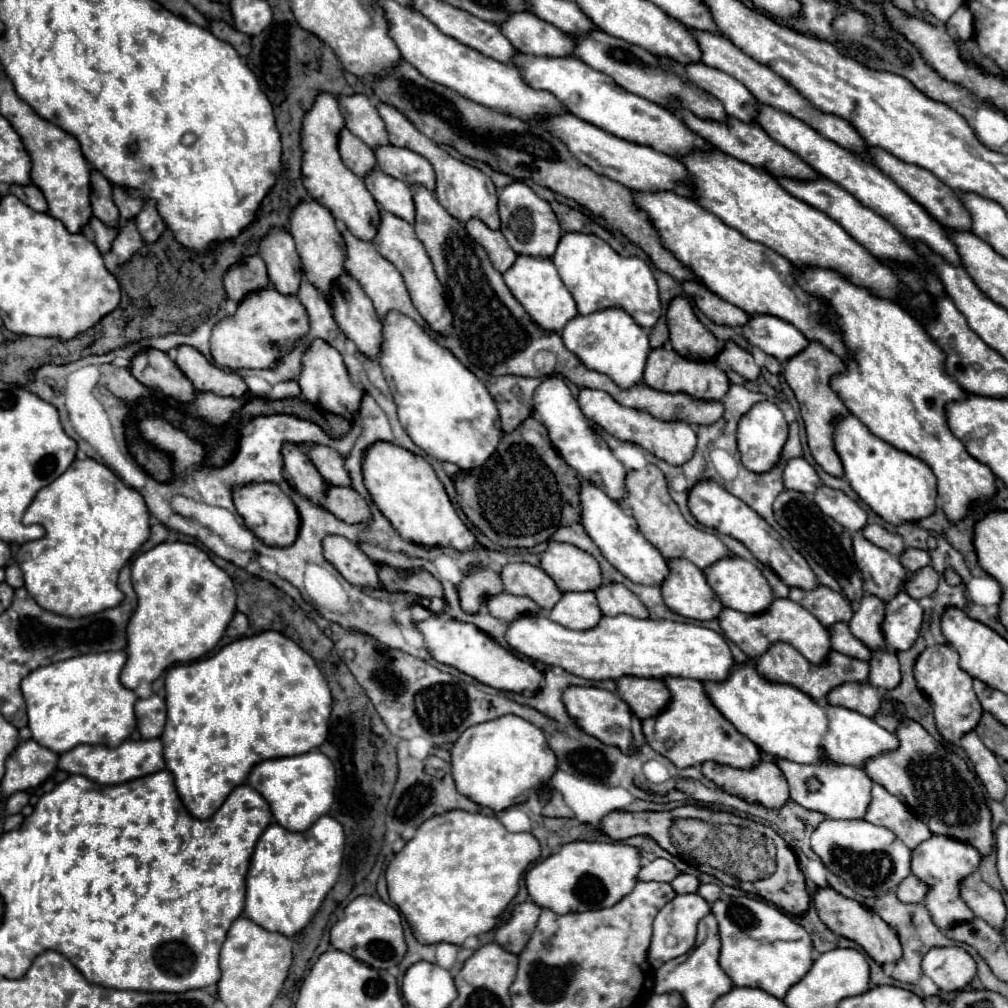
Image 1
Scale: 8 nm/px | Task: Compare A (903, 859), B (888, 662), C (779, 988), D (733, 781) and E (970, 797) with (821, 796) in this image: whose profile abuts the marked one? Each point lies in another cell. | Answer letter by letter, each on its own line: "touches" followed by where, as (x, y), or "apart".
A: touches (844, 819)
B: apart
C: apart
D: touches (782, 774)
E: touches (868, 776)

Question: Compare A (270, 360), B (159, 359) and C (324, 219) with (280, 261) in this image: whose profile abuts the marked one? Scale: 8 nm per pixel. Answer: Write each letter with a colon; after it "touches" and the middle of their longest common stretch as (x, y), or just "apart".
A: touches (281, 292)
B: apart
C: touches (296, 250)

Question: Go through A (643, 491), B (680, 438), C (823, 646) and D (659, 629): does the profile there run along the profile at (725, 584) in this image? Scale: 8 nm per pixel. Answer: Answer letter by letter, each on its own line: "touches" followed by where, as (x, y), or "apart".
A: touches (718, 561)
B: apart
C: touches (750, 614)
D: apart

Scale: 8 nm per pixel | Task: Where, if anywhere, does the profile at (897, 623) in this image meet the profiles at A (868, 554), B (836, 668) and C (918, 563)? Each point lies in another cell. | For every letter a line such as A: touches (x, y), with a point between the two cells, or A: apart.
A: touches (895, 596)
B: apart
C: apart

